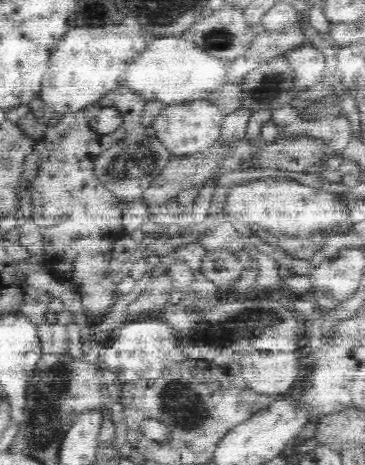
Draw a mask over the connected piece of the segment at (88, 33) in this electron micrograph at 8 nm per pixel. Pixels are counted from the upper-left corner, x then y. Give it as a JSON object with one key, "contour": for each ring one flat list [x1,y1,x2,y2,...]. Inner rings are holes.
{"contour":[[108,22,106,32,98,30,98,36,96,36,96,26,92,26,92,28,71,27,70,30,67,30,66,36,60,39,60,42,58,42,51,54,49,66,47,67,47,72,42,77,38,95,56,114,82,111,88,104,94,105,96,100,100,100,112,89,123,85,124,74,128,72,132,60,138,54,146,52,146,48,148,48,146,32,142,28,130,28,124,22]]}

